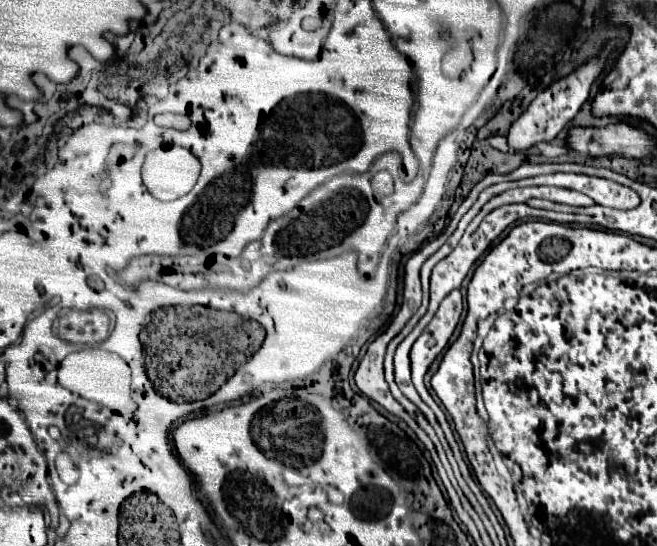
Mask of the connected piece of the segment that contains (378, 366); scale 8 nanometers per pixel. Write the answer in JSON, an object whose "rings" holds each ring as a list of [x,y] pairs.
{"rings":[[[384,333],[370,343],[364,359],[360,361],[358,371],[356,371],[356,375],[354,375],[356,385],[358,385],[358,389],[360,389],[366,397],[370,397],[370,399],[374,399],[376,403],[380,403],[386,411],[390,411],[392,415],[404,419],[406,423],[412,423],[410,415],[408,415],[408,413],[402,409],[402,405],[390,395],[390,389],[388,389],[388,383],[386,383],[384,371],[382,371],[382,361],[384,361]]]}

